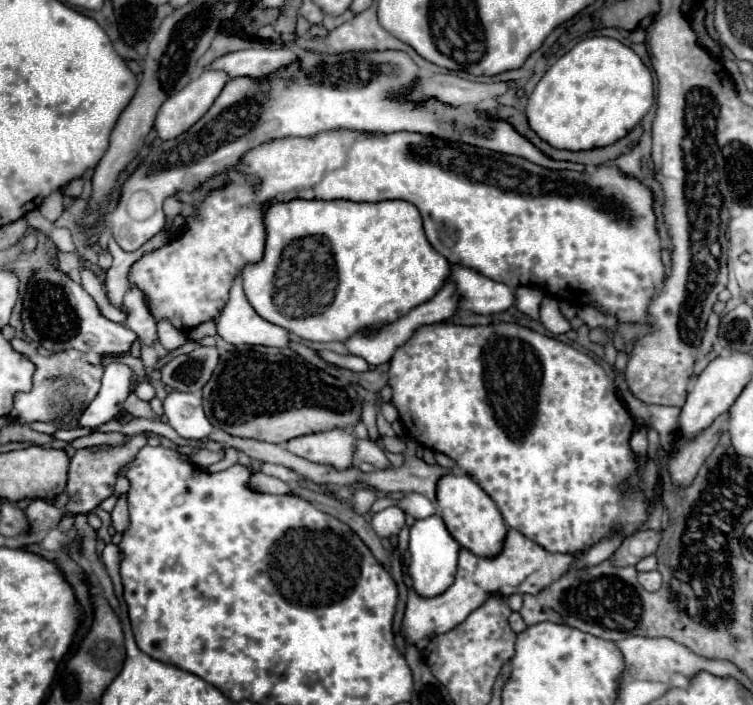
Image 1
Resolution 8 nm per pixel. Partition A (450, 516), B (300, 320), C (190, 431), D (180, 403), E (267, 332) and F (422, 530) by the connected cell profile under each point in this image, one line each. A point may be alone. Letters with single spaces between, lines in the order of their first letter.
A
B
C D
E
F

